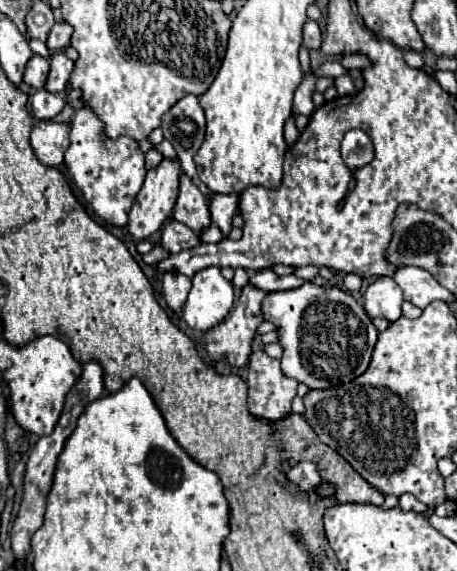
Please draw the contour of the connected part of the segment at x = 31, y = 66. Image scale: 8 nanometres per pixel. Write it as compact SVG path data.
M34 54L32 60L26 64L26 72L24 72L24 82L36 90L44 88L44 80L48 78L48 60Z

